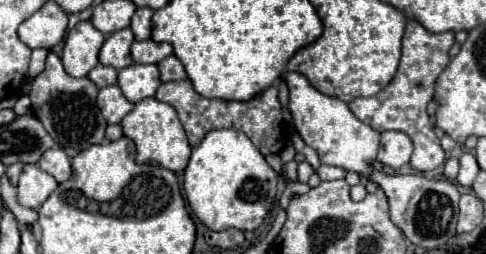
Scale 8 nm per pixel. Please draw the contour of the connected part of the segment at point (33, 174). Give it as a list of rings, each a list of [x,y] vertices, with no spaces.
[[[25,165],[17,185],[17,201],[23,207],[37,209],[51,195],[55,187],[57,181],[49,173],[41,171],[39,165]]]

